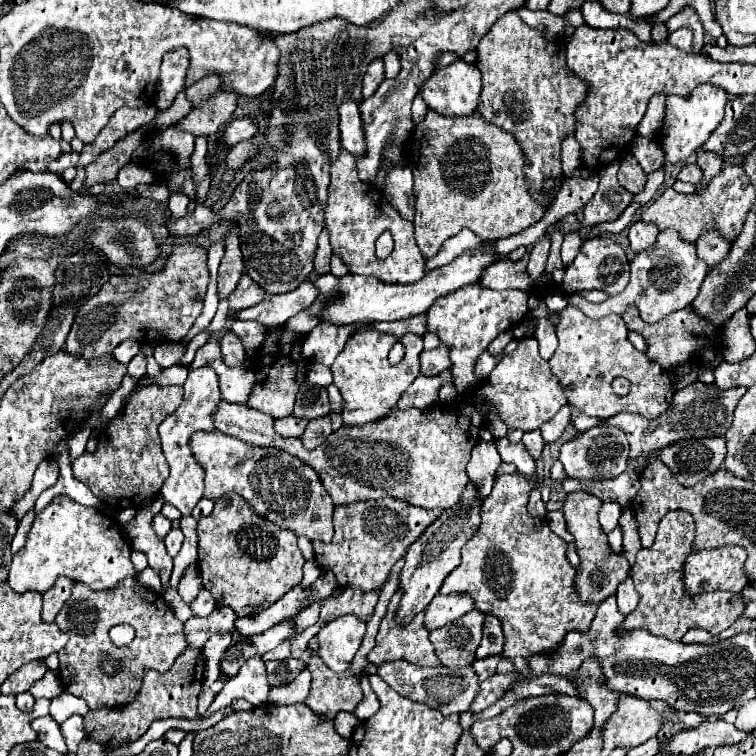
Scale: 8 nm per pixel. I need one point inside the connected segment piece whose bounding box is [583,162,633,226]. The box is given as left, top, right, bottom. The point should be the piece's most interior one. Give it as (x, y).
(608, 204)

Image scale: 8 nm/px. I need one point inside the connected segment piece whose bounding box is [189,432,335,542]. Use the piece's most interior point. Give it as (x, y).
(277, 486)

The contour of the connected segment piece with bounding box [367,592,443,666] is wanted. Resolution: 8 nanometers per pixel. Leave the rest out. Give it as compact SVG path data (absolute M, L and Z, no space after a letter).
M395 592L389 606L387 606L387 614L385 618L381 620L381 626L379 626L379 632L377 632L377 644L375 648L367 654L367 660L371 664L383 664L383 662L391 662L391 660L407 660L411 664L417 664L417 666L443 666L439 662L439 658L435 656L435 650L433 650L433 644L429 642L429 632L425 630L425 624L423 624L423 612L419 612L409 624L399 624L395 622L395 616L397 616L397 608L399 608L399 600L403 598L403 592Z

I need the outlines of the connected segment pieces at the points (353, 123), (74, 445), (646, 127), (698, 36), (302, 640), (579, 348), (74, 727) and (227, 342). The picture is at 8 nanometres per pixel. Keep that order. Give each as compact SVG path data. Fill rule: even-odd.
M348 100L339 106L339 132L341 146L353 155L359 156L365 151L365 132L361 126L361 114L357 104Z
M81 426L69 436L69 450L71 450L71 458L73 460L85 452L85 444L87 444L89 434L91 434L91 428L89 426Z
M655 94L651 100L649 100L649 108L643 116L643 120L639 122L637 126L637 132L639 136L647 136L647 138L653 138L659 134L661 126L663 126L663 118L665 118L665 108L667 108L667 96L665 94Z
M685 8L685 10L677 12L675 16L671 16L671 18L669 18L669 20L666 22L666 26L669 33L672 33L682 27L691 28L694 33L693 53L703 53L705 33L704 28L699 20L699 16L695 10L691 10L691 8Z
M316 623L314 626L309 627L309 630L305 630L303 634L299 634L295 640L293 640L292 646L292 656L295 658L299 658L305 650L307 650L309 640L313 638L313 636L317 636L318 632L321 630L322 627L325 626L325 623L323 625L320 625L320 623Z
M567 306L559 312L557 338L559 346L549 360L551 372L557 376L561 388L571 406L577 406L587 416L609 418L619 412L635 412L645 418L657 418L669 408L673 398L671 378L659 364L647 360L647 356L629 342L629 330L621 316L611 314L601 320L587 318L579 308ZM621 376L631 382L627 396L617 396L611 388L613 380Z
M71 716L69 720L65 720L61 724L61 732L63 732L63 738L65 738L67 746L71 748L71 752L75 752L77 750L77 744L85 738L83 716Z
M227 332L221 338L221 354L223 354L223 360L227 366L241 366L245 362L243 342L233 332Z

